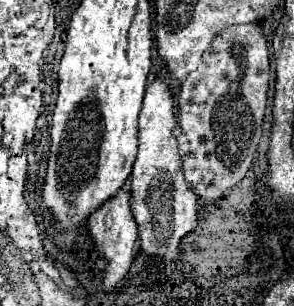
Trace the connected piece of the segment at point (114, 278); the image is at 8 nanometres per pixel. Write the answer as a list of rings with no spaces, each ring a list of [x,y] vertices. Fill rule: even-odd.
[[[118,190],[118,194],[110,200],[106,200],[96,214],[92,214],[88,218],[88,226],[94,238],[96,248],[104,254],[104,258],[108,260],[108,268],[104,274],[104,288],[112,290],[128,272],[132,260],[134,260],[134,250],[136,250],[136,242],[138,242],[138,226],[134,222],[134,214],[132,214],[132,192],[130,190]]]

